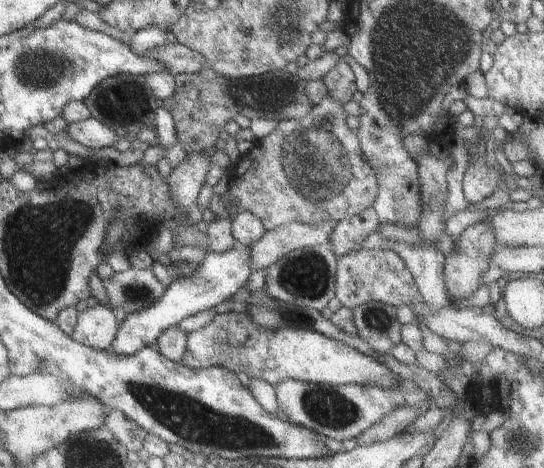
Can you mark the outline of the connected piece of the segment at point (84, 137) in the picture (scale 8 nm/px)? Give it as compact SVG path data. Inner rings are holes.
M91 117L82 122L67 123L63 131L64 136L68 136L68 140L92 150L104 147L116 148L117 137L123 137L125 140L132 138L128 134L116 136L110 128Z

